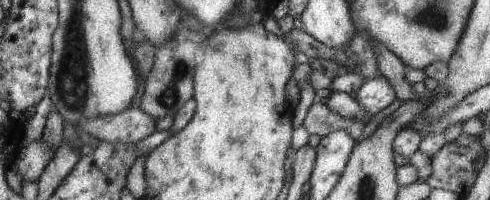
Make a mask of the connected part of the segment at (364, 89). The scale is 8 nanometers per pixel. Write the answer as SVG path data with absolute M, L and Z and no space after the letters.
M382 74L362 82L356 91L356 103L371 116L390 105L394 98L394 89Z

